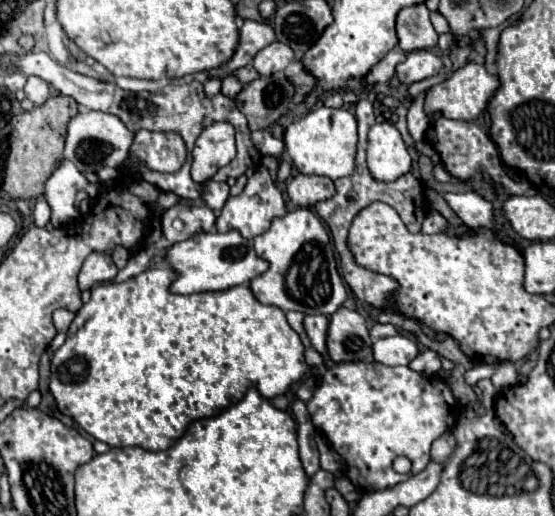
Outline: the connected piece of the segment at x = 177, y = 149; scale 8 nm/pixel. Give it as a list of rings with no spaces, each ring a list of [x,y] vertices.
[[[138,130],[126,160],[126,168],[138,178],[136,168],[130,164],[132,158],[154,172],[178,172],[186,162],[186,144],[174,132]]]

